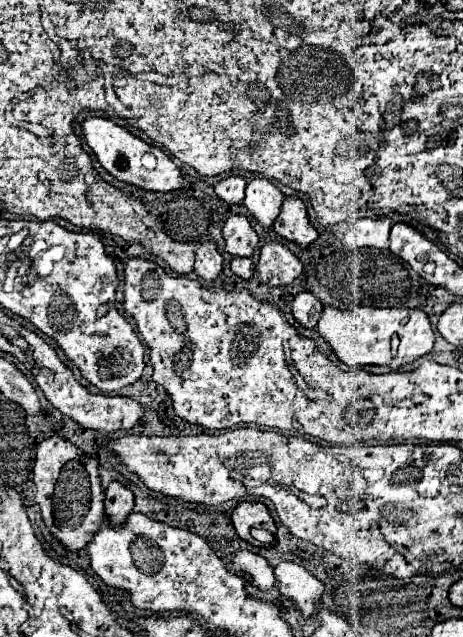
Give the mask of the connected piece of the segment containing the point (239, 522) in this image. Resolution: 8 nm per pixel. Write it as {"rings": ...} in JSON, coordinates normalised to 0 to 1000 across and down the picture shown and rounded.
{"rings":[[[518,786],[505,802],[501,802],[501,824],[510,830],[510,837],[544,852],[544,856],[566,856],[562,849],[553,849],[544,840],[540,840],[540,830],[553,827],[553,830],[579,830],[583,837],[596,837],[596,824],[592,824],[592,815],[583,812],[579,799],[570,790],[557,790],[557,786]]]}

